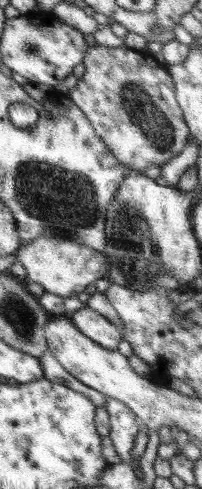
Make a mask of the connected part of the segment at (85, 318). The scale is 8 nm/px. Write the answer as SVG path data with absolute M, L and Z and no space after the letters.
M85 306L68 315L77 329L89 339L108 350L116 351L122 340L119 327L104 318L99 312Z

